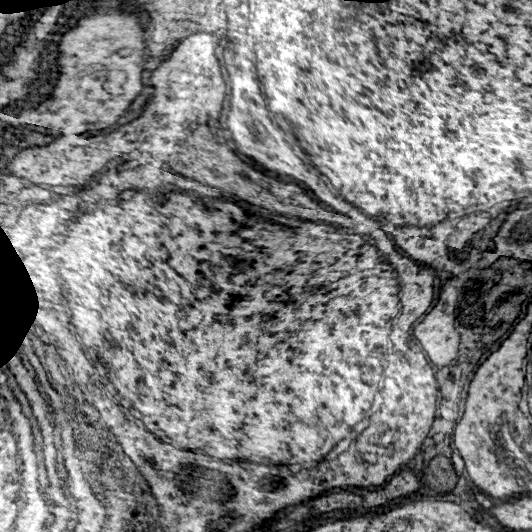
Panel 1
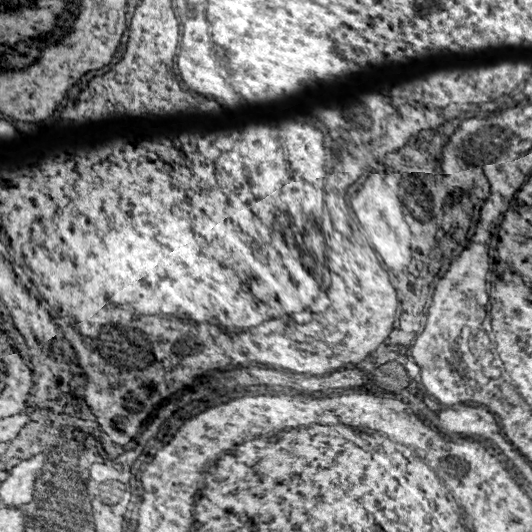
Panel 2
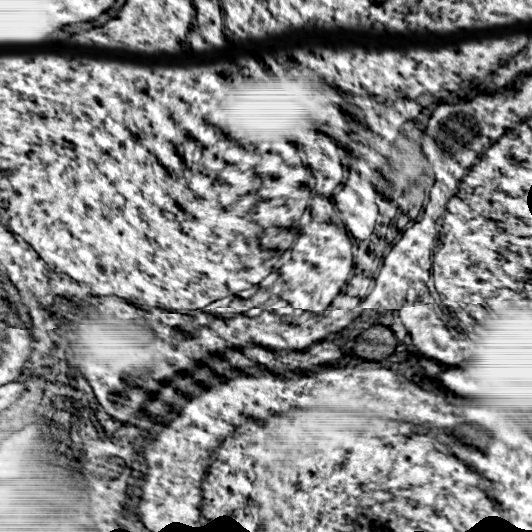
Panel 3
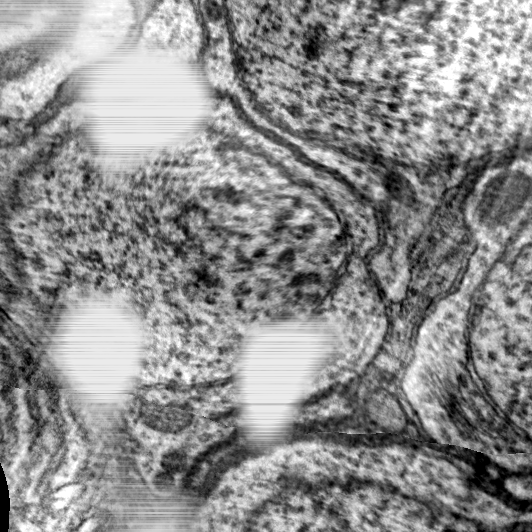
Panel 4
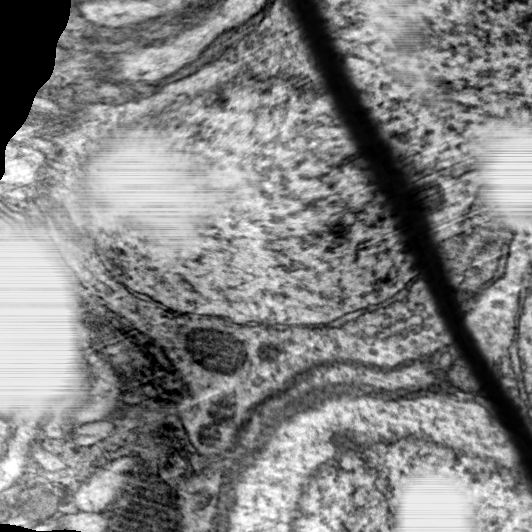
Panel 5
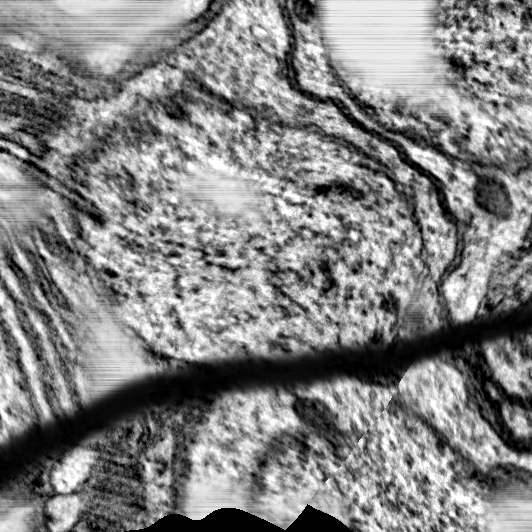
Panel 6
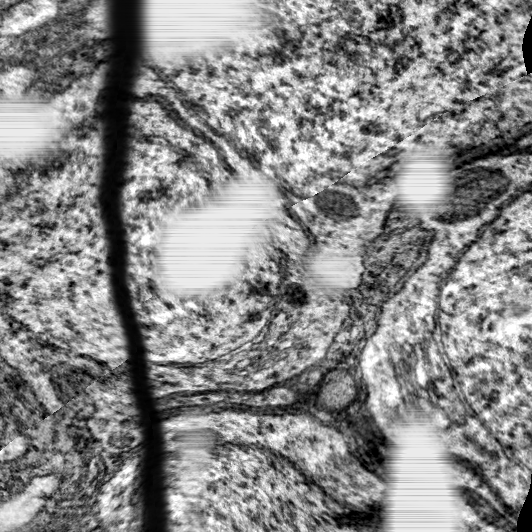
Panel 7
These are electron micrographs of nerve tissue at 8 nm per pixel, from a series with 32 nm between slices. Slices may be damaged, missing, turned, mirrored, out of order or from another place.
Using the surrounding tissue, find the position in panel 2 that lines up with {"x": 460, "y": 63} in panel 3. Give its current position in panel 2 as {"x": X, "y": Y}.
{"x": 493, "y": 74}

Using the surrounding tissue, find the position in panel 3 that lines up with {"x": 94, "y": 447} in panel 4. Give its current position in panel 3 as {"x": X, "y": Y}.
{"x": 42, "y": 345}

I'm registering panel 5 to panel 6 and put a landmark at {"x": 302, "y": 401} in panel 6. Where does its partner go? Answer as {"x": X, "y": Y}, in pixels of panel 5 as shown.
{"x": 336, "y": 435}

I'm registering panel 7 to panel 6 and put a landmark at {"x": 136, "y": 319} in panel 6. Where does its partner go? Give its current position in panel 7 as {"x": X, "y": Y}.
{"x": 25, "y": 316}

